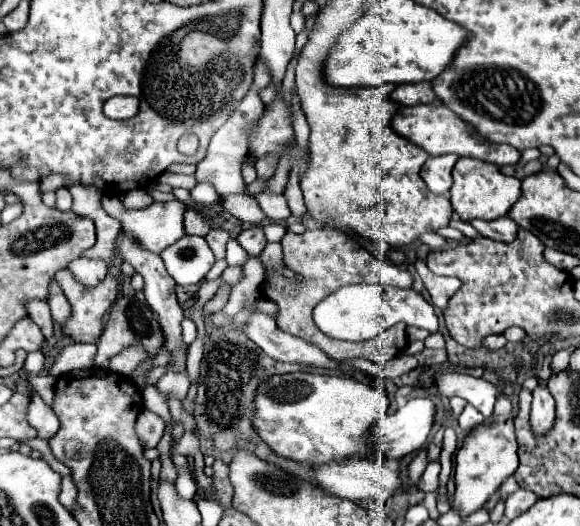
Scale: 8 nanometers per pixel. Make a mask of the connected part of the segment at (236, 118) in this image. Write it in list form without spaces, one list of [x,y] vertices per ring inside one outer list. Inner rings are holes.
[[[257,58],[255,62],[255,80],[253,80],[253,86],[249,90],[249,94],[241,100],[241,104],[237,106],[237,110],[231,114],[231,118],[215,132],[215,136],[211,138],[209,142],[209,148],[207,148],[207,156],[197,164],[197,172],[195,172],[195,178],[197,182],[203,182],[203,180],[211,180],[215,190],[223,196],[227,194],[243,194],[245,192],[245,184],[243,184],[243,178],[241,178],[241,158],[247,156],[247,136],[243,136],[243,128],[249,126],[251,122],[255,122],[261,112],[263,112],[263,102],[259,100],[257,92],[259,88],[265,88],[269,84],[269,72],[265,68],[265,64],[261,62],[261,58]]]

